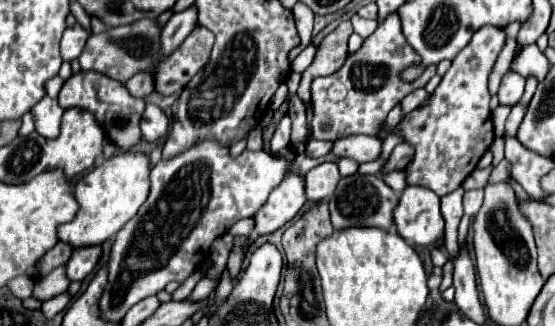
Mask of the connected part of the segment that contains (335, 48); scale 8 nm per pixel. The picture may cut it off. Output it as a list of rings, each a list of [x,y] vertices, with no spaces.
[[[343,21],[331,35],[327,35],[323,39],[323,43],[319,45],[317,49],[317,55],[315,55],[315,61],[309,65],[309,69],[303,73],[303,79],[299,83],[299,89],[297,89],[297,95],[303,99],[303,101],[311,101],[311,93],[309,93],[309,85],[315,77],[321,77],[321,75],[329,75],[329,73],[335,73],[343,67],[345,59],[349,57],[349,49],[347,49],[347,41],[353,33],[353,27],[351,27],[351,21]]]

